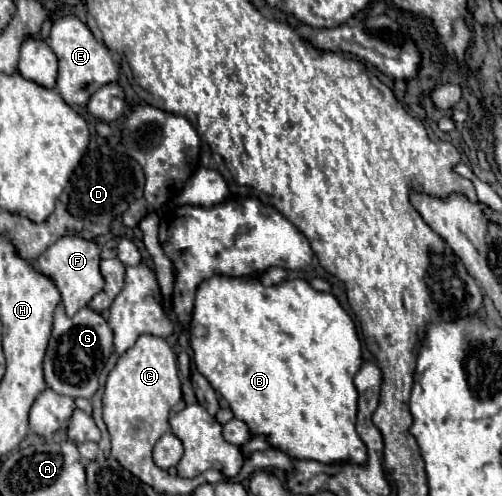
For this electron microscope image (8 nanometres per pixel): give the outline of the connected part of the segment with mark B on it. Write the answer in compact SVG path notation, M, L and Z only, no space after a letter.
M214 275L200 283L196 291L196 301L192 309L192 321L190 321L190 347L194 351L194 363L198 371L210 381L210 385L230 403L230 409L234 411L234 417L248 423L254 435L266 435L268 441L284 451L290 457L296 459L314 459L320 463L332 463L332 461L350 461L350 463L366 463L366 445L356 433L356 409L358 409L358 393L354 387L354 375L358 373L362 365L362 353L360 353L360 339L356 335L354 321L350 315L342 309L338 299L332 293L322 293L310 287L304 279L286 279L278 285L264 287L258 279L250 277L226 277L226 275Z

